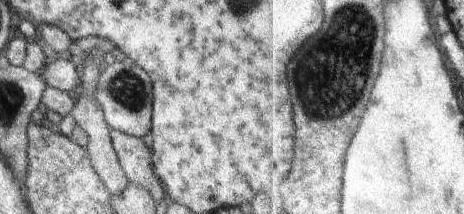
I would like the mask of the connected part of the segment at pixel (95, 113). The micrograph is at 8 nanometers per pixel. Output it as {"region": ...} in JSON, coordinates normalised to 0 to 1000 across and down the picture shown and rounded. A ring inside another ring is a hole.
{"region":[[[192,290],[190,313],[183,318],[181,350],[175,360],[179,416],[170,430],[166,458],[159,458],[162,491],[149,533],[164,561],[164,584],[172,589],[190,631],[192,668],[185,701],[192,710],[192,734],[207,813],[220,836],[239,911],[256,911],[276,869],[278,841],[272,832],[272,808],[263,794],[250,706],[246,701],[235,631],[237,589],[226,565],[222,514],[211,472],[198,449],[209,407],[216,327],[207,308],[198,308],[198,299],[203,294]]]}

